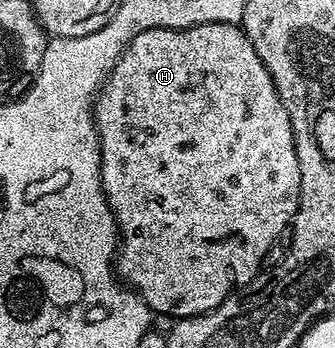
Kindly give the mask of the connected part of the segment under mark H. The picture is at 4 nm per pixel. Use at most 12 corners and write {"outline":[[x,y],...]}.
{"outline":[[237,24],[145,30],[93,105],[117,276],[201,316],[299,209]]}

